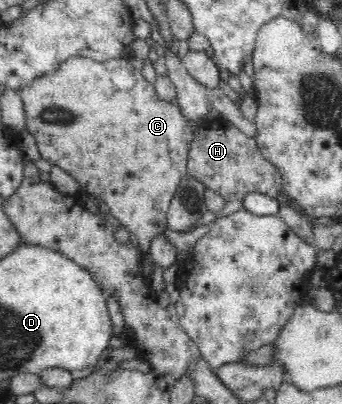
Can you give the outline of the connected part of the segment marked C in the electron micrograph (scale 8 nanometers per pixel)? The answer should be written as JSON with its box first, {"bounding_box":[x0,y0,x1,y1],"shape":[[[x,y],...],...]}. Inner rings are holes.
{"bounding_box":[18,57,198,253],"shape":[[[69,57],[56,71],[30,80],[18,93],[25,111],[25,127],[35,137],[41,157],[77,180],[80,197],[93,207],[112,213],[135,236],[132,243],[146,253],[152,239],[167,229],[165,215],[178,184],[188,174],[189,149],[198,125],[189,125],[177,104],[160,98],[154,84],[124,57],[104,62]],[[112,79],[124,81],[128,87],[122,91]]]}

